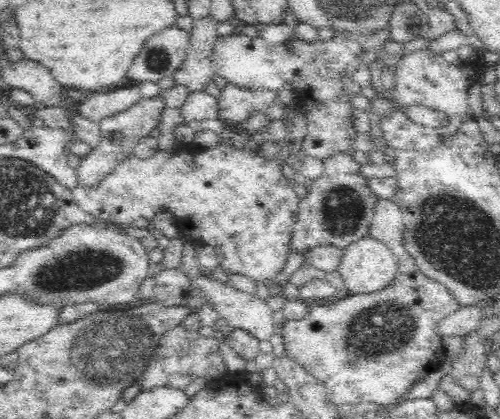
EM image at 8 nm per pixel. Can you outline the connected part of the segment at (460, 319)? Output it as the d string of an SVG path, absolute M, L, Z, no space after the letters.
M479 304L467 305L438 320L435 334L442 340L448 337L465 337L477 329L483 312Z

